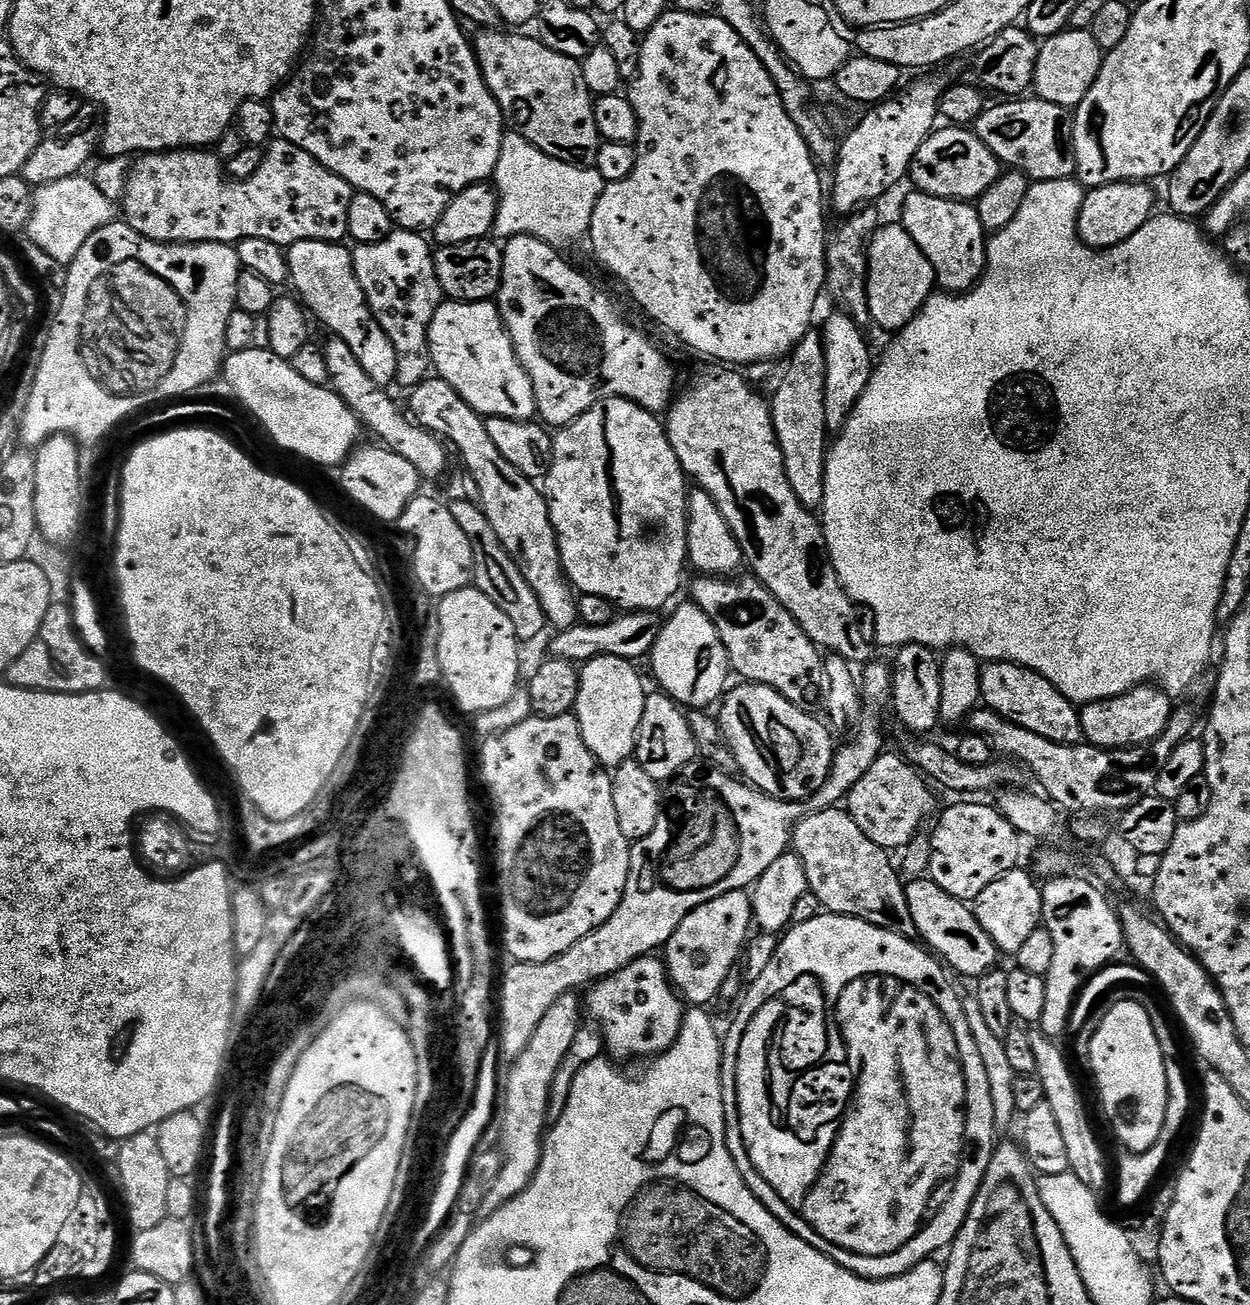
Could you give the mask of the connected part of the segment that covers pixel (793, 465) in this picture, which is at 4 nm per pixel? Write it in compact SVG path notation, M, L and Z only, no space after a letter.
M810 330L799 340L795 348L787 357L788 369L776 388L776 393L770 396L772 410L772 425L776 431L776 440L780 443L786 478L790 482L790 490L802 502L802 506L809 510L816 510L824 503L824 461L826 459L826 445L830 440L830 433L826 426L826 406L824 405L824 341L821 333Z

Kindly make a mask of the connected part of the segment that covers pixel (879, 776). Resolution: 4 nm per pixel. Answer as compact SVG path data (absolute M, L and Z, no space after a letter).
M881 751L874 766L862 774L858 786L848 791L846 811L871 842L887 850L903 850L923 829L920 827L924 819L932 812L933 789L915 764L895 751L888 751Z

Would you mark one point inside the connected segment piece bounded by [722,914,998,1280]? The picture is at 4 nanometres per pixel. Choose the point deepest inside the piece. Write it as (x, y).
(909, 1116)

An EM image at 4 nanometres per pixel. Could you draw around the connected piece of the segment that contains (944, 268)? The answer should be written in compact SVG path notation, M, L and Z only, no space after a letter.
M912 190L904 200L902 223L910 238L914 238L918 250L926 254L936 275L936 283L943 291L959 294L975 288L988 265L988 246L986 230L971 203Z

